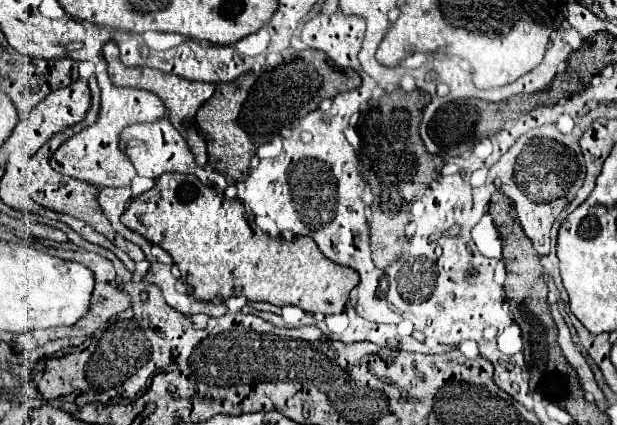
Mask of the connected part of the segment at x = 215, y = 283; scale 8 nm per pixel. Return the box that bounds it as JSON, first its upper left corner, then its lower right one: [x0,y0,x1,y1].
[120,173,360,315]

